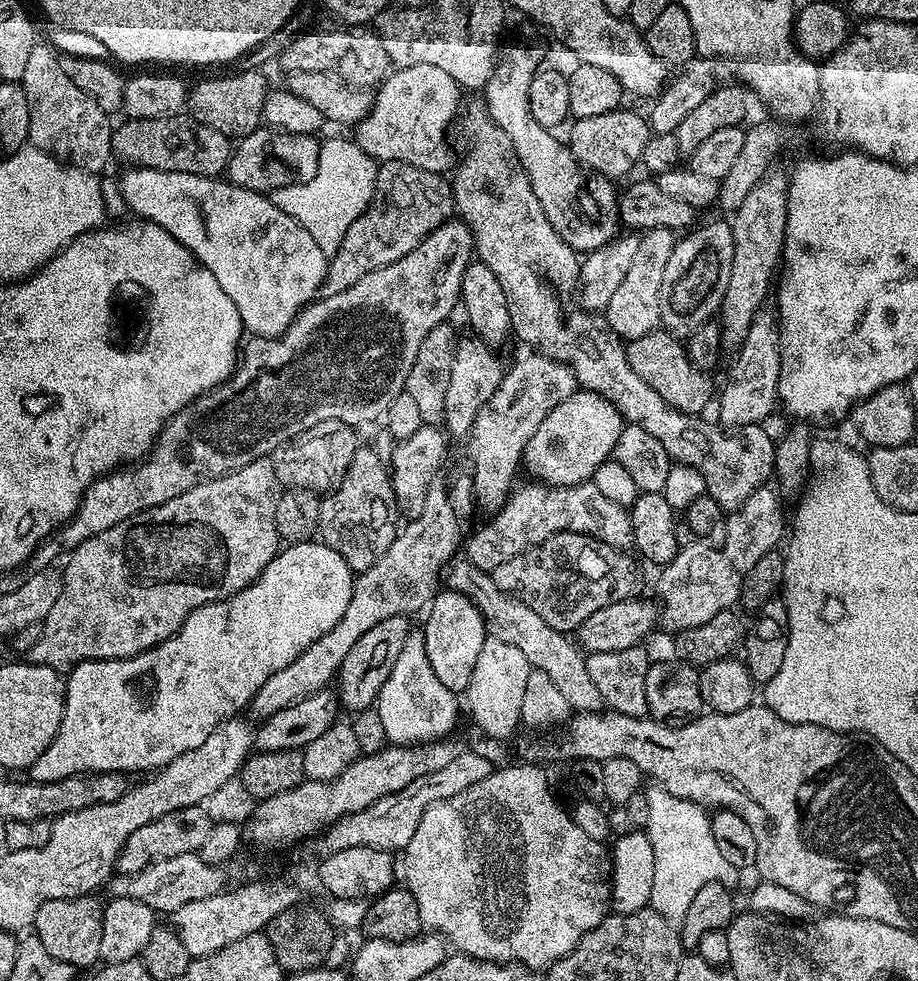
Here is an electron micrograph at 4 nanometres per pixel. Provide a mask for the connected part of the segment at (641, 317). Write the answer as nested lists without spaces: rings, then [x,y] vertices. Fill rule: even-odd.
[[[649,228],[640,236],[638,251],[634,254],[630,270],[626,270],[626,278],[622,278],[622,282],[618,285],[618,290],[611,296],[610,302],[604,307],[602,313],[610,322],[612,329],[625,341],[642,338],[661,327],[660,299],[662,298],[662,274],[666,274],[666,265],[670,263],[670,254],[674,254],[674,246],[677,239],[677,233],[671,228]]]

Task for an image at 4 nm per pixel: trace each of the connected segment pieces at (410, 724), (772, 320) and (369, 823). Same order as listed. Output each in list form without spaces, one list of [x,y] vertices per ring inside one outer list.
[[[420,630],[409,631],[406,646],[398,653],[398,662],[394,662],[394,670],[390,670],[390,678],[386,678],[386,686],[378,694],[374,705],[378,718],[382,718],[382,727],[386,729],[388,744],[429,744],[431,740],[442,740],[453,735],[456,719],[462,716],[462,704],[457,693],[450,691],[438,680],[430,666],[430,658],[426,658],[424,634]]]
[[[761,310],[752,319],[744,343],[735,353],[736,361],[728,372],[724,389],[719,389],[719,423],[725,429],[735,430],[751,424],[763,425],[764,419],[778,408],[778,380],[780,378],[780,325],[775,311]]]
[[[461,750],[458,758],[450,762],[450,766],[445,766],[434,774],[426,774],[410,782],[410,786],[386,798],[378,798],[378,802],[337,820],[323,833],[325,849],[328,852],[337,852],[350,850],[354,846],[366,846],[383,852],[399,853],[408,845],[410,838],[414,838],[414,830],[418,830],[418,822],[422,822],[422,814],[426,814],[431,804],[454,798],[454,794],[462,794],[462,790],[474,786],[474,782],[482,782],[482,778],[486,778],[493,770],[494,764],[482,753]]]

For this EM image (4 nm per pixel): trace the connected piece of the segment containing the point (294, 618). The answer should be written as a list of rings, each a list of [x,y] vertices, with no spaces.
[[[322,542],[288,544],[283,550],[276,553],[275,558],[268,563],[266,570],[262,570],[262,574],[254,583],[246,586],[241,592],[228,596],[225,600],[210,602],[198,610],[194,610],[186,618],[186,622],[182,622],[180,629],[169,640],[162,641],[158,647],[125,660],[83,660],[81,664],[75,664],[66,676],[64,713],[62,722],[58,726],[58,734],[54,734],[54,742],[50,742],[50,746],[46,746],[42,758],[38,758],[32,763],[31,779],[45,784],[89,772],[152,774],[166,767],[174,758],[178,758],[178,754],[186,754],[186,750],[194,750],[194,746],[202,746],[202,742],[206,742],[206,738],[210,738],[210,734],[214,734],[214,730],[219,724],[233,719],[237,714],[243,713],[240,712],[243,708],[245,711],[251,705],[254,694],[258,694],[262,682],[266,682],[266,678],[270,678],[270,674],[282,670],[282,666],[290,666],[290,662],[294,662],[294,658],[298,658],[298,654],[302,654],[302,650],[306,650],[314,642],[318,642],[318,638],[322,638],[322,634],[326,634],[330,630],[334,630],[334,626],[338,626],[346,606],[350,606],[353,579],[354,573],[342,558],[342,554],[330,550]]]

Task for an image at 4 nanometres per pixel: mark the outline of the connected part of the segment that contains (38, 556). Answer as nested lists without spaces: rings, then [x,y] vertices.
[[[459,218],[447,220],[417,248],[410,250],[406,258],[398,258],[398,262],[390,262],[390,266],[382,266],[366,274],[366,278],[358,278],[358,282],[354,282],[350,290],[342,290],[342,294],[321,295],[313,300],[280,336],[249,339],[249,344],[247,341],[243,345],[242,359],[232,376],[174,414],[147,456],[131,466],[105,472],[92,481],[80,500],[80,509],[32,551],[22,565],[23,571],[43,572],[56,563],[59,565],[69,552],[82,546],[86,538],[94,538],[102,534],[102,530],[110,530],[110,526],[118,526],[118,522],[126,522],[126,518],[142,510],[162,506],[162,502],[170,502],[170,498],[178,498],[178,494],[186,494],[186,490],[194,490],[194,486],[202,482],[222,478],[242,466],[250,466],[250,462],[271,457],[278,446],[318,426],[318,422],[333,420],[361,426],[379,416],[381,419],[390,402],[405,391],[410,366],[414,366],[414,358],[418,358],[418,349],[426,334],[430,334],[434,326],[445,323],[455,308],[457,311],[462,300],[460,283],[473,260],[471,229]]]

